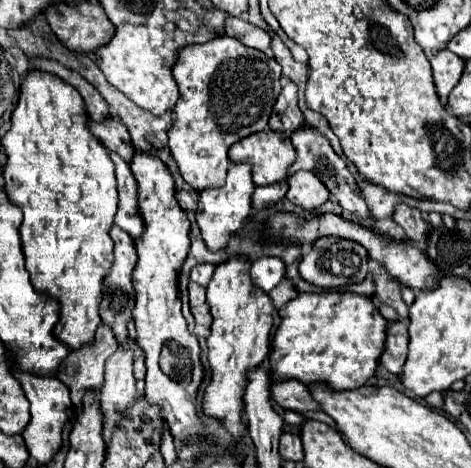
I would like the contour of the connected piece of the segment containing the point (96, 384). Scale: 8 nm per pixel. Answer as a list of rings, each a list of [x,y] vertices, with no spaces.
[[[104,324],[96,328],[94,342],[82,346],[82,350],[68,354],[58,370],[58,378],[70,388],[70,398],[74,408],[80,412],[84,394],[88,388],[100,388],[104,384],[104,364],[112,352],[116,352],[118,342],[112,330]]]

